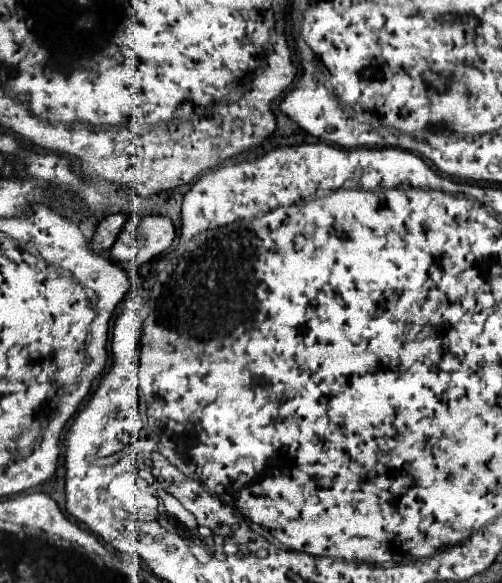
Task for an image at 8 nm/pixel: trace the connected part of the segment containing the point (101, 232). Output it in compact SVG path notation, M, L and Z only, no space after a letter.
M113 214L113 216L107 216L95 230L95 236L91 240L91 248L95 252L107 252L113 242L117 240L117 236L121 234L121 230L125 228L129 220L129 214Z

